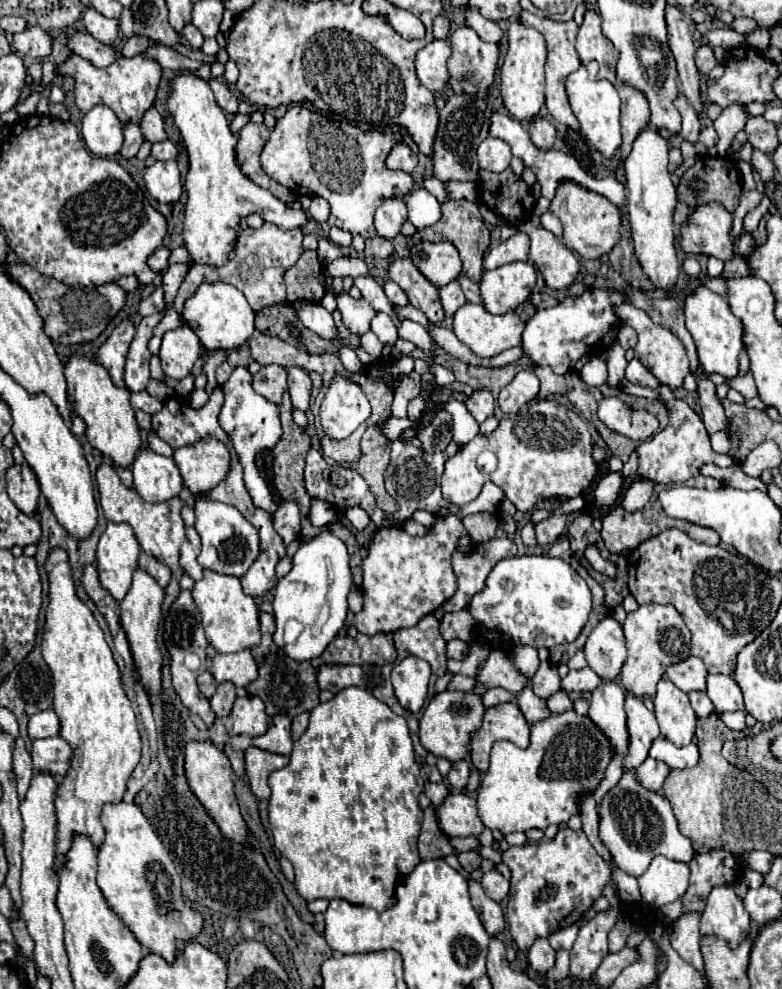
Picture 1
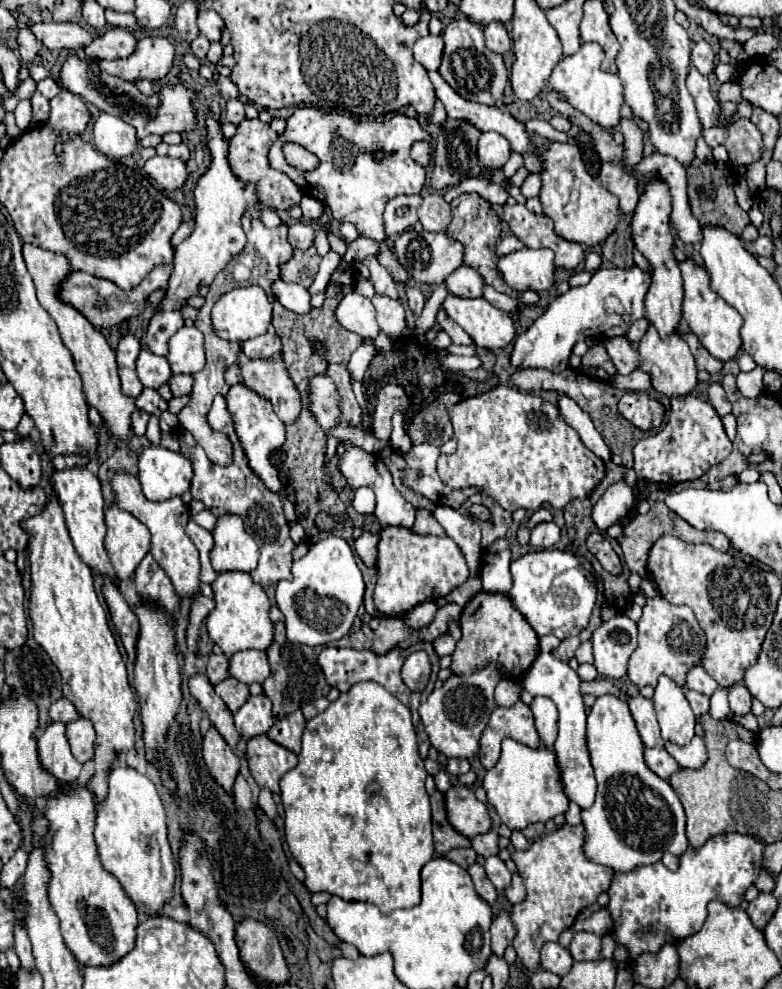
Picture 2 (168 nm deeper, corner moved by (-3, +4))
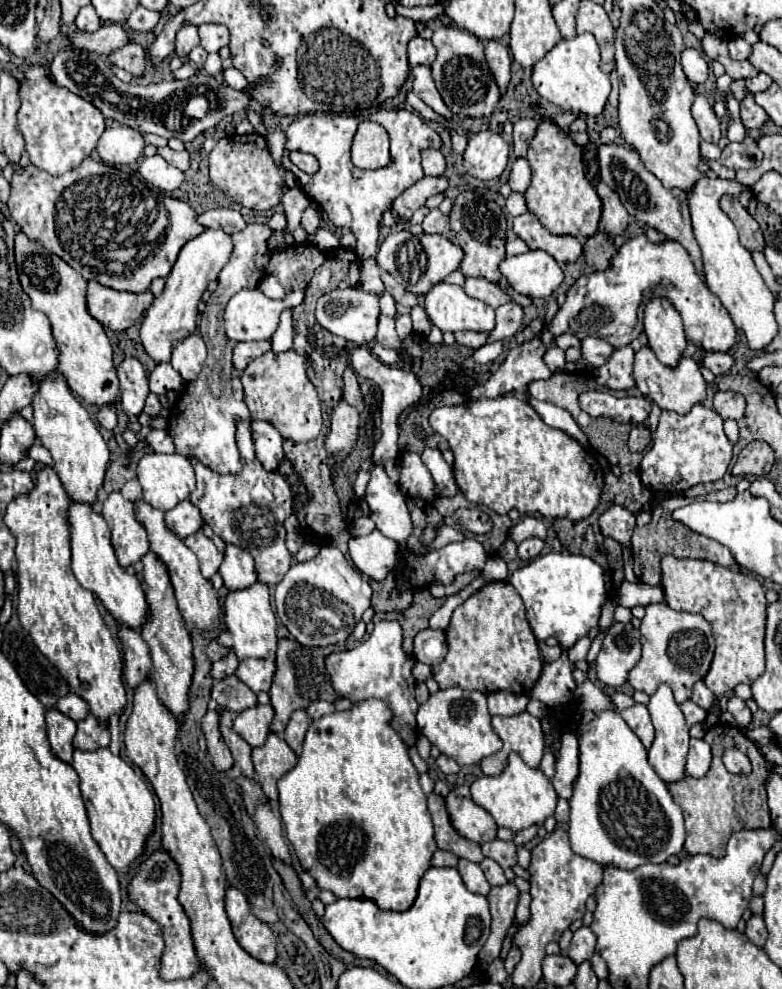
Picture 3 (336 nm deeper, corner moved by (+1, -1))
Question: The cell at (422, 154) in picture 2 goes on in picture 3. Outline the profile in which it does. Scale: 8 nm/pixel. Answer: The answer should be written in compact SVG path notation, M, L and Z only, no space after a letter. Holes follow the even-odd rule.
M426 149L422 151L422 169L426 175L442 175L446 167L446 161L438 149Z

